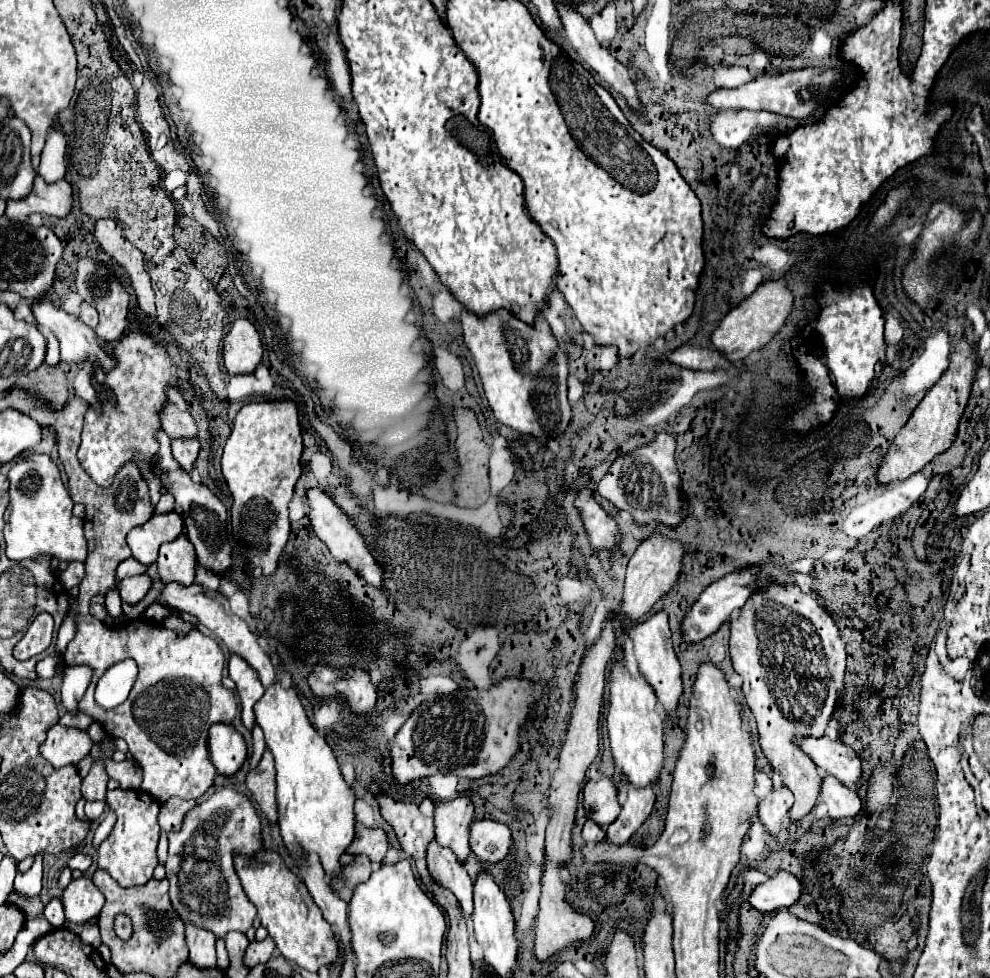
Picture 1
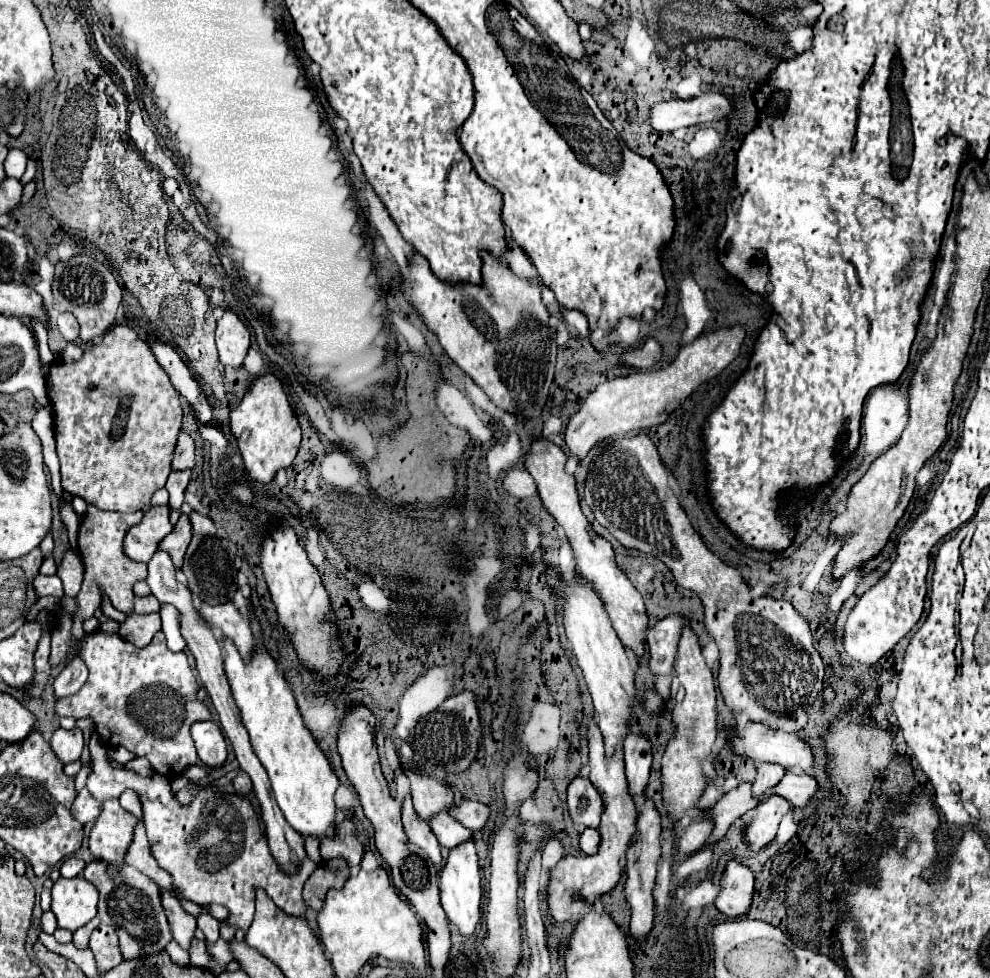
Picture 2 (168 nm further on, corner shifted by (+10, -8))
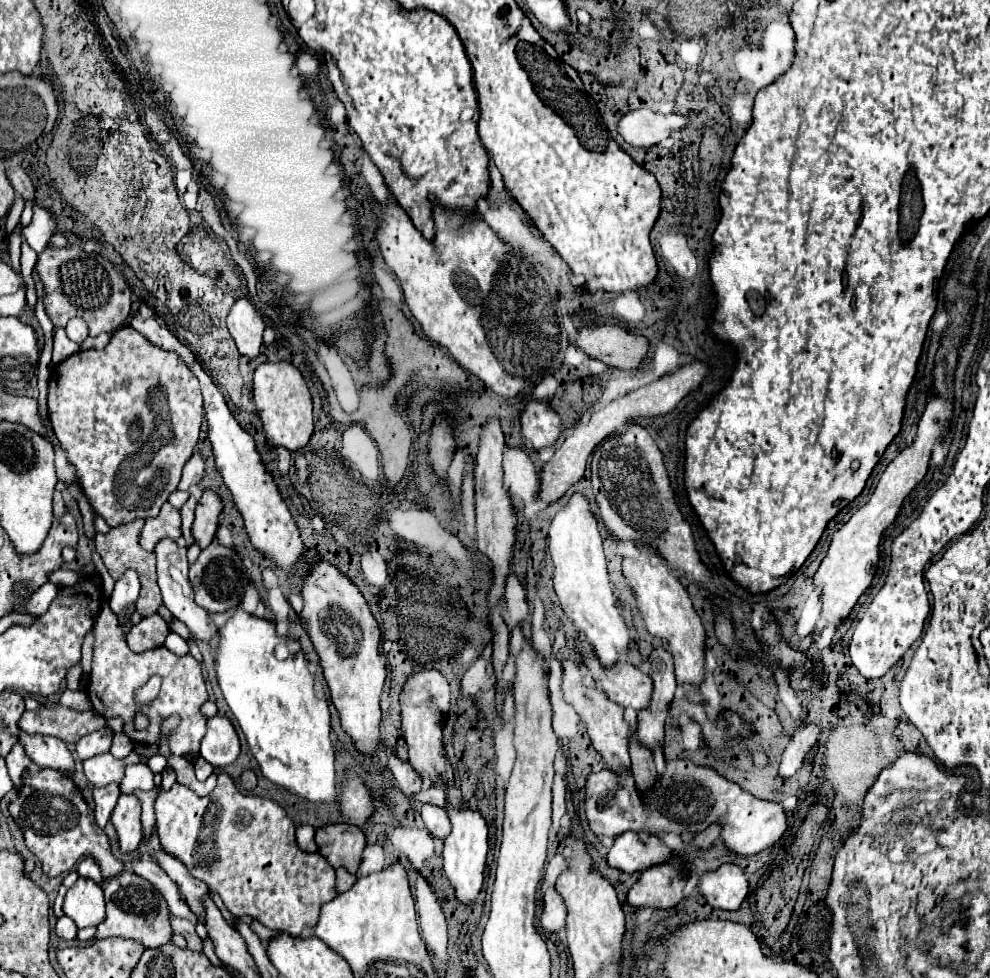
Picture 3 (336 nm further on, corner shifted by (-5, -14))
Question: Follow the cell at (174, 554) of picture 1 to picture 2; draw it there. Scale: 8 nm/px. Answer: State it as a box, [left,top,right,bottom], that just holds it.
[159,513,191,567]

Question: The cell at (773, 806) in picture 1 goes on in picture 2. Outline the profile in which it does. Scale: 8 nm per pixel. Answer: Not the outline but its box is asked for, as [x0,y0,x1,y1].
[753,763,787,793]

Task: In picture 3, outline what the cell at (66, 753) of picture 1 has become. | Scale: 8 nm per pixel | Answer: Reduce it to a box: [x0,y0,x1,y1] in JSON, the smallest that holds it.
[76,731,112,761]

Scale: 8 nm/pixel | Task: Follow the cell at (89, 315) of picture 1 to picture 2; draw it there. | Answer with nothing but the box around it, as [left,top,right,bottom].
[57,313,79,341]

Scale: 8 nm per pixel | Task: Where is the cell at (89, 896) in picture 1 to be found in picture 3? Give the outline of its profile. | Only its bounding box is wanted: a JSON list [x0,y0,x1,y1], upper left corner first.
[64,879,104,929]

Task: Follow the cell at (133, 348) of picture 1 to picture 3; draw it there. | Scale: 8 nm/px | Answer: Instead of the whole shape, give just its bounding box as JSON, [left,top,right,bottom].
[48,325,204,527]

